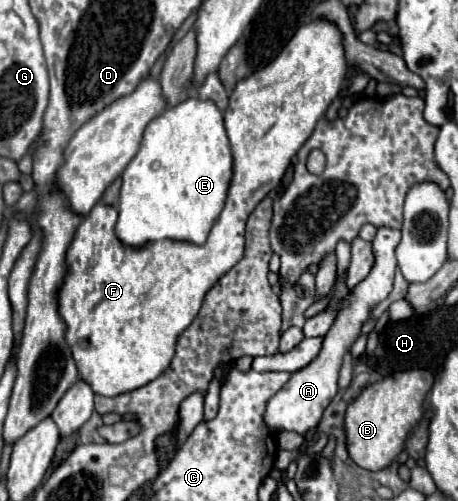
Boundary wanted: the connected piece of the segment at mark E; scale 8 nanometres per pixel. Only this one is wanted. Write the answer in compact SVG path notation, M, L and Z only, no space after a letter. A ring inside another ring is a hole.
M191 95L187 101L175 107L167 107L147 125L137 155L131 159L121 175L123 185L119 197L119 219L115 225L117 237L125 245L141 245L145 241L157 239L193 241L201 245L207 239L217 215L221 213L221 207L225 205L229 181L233 175L231 165L233 159L223 125L223 113L215 107L213 101L201 101Z

